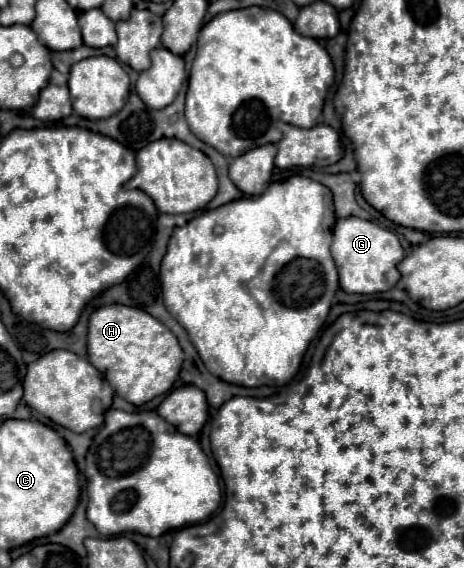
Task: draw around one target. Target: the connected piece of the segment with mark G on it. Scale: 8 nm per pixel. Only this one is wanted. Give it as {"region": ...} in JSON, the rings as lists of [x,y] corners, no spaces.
{"region":[[[359,217],[337,219],[337,225],[333,229],[331,255],[339,269],[339,283],[345,293],[371,295],[371,293],[389,291],[391,287],[395,287],[395,283],[401,277],[397,265],[403,259],[403,247],[397,235],[389,229],[383,229]]]}

